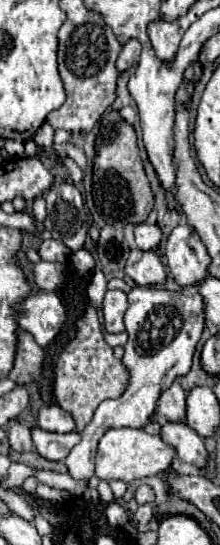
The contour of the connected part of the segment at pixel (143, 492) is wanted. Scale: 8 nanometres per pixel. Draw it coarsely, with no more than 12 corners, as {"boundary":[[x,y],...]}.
{"boundary":[[141,485],[135,493],[135,501],[153,505],[155,493],[149,485]]}

